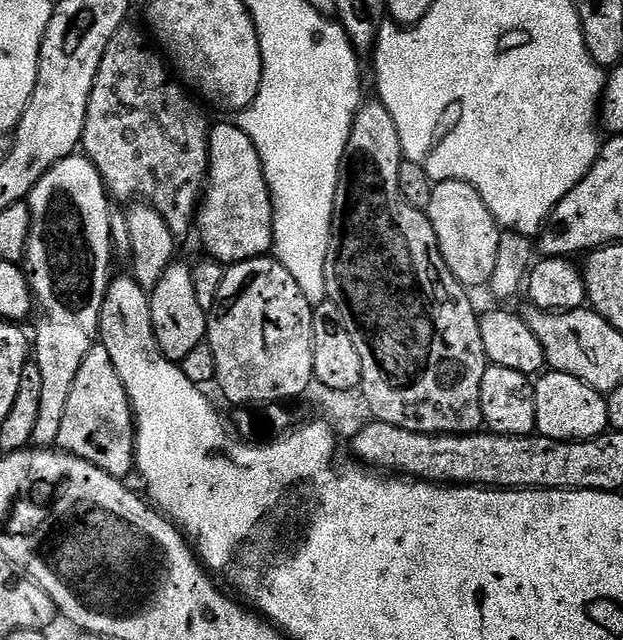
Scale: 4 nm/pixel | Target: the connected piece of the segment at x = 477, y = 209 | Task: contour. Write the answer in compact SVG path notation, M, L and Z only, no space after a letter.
M445 180L435 183L433 200L425 212L437 232L439 251L453 276L465 287L486 287L497 267L498 242L501 227L489 212L485 200L475 186L461 180Z

